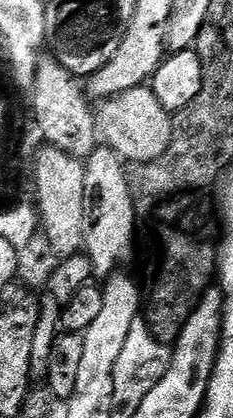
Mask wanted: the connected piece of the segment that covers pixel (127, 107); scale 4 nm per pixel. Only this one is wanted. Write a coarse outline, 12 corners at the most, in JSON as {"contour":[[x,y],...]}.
{"contour":[[152,88],[123,91],[95,114],[104,144],[134,166],[173,142]]}

